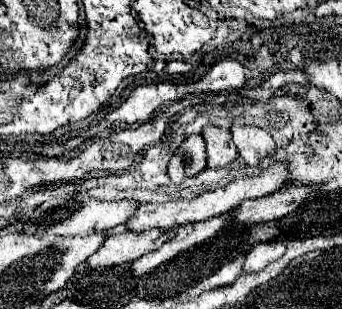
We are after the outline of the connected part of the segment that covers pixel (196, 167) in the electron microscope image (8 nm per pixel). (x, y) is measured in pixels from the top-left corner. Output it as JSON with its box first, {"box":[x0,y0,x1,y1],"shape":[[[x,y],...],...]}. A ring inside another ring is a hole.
{"box":[169,134,207,184],"shape":[[[191,134],[173,152],[173,156],[169,160],[169,178],[175,184],[179,184],[183,178],[199,174],[205,166],[207,166],[205,142],[203,142],[201,134]]]}

